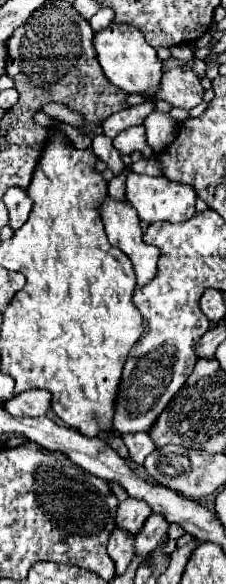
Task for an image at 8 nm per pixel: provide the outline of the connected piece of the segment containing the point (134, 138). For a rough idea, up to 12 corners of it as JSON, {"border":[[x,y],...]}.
{"border":[[143,125],[121,131],[113,147],[123,155],[153,153]]}

